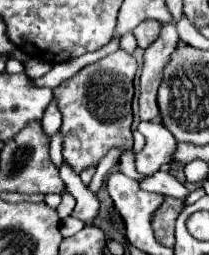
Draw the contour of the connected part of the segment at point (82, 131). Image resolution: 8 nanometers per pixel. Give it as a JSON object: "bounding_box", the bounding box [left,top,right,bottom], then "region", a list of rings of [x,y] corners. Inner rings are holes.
{"bounding_box":[53,49,135,173],"region":[[[119,49],[101,61],[83,67],[71,79],[53,89],[59,111],[63,115],[63,157],[75,169],[75,173],[81,173],[87,167],[95,167],[111,147],[121,147],[123,151],[133,147],[131,99],[135,71],[135,57]]]}

